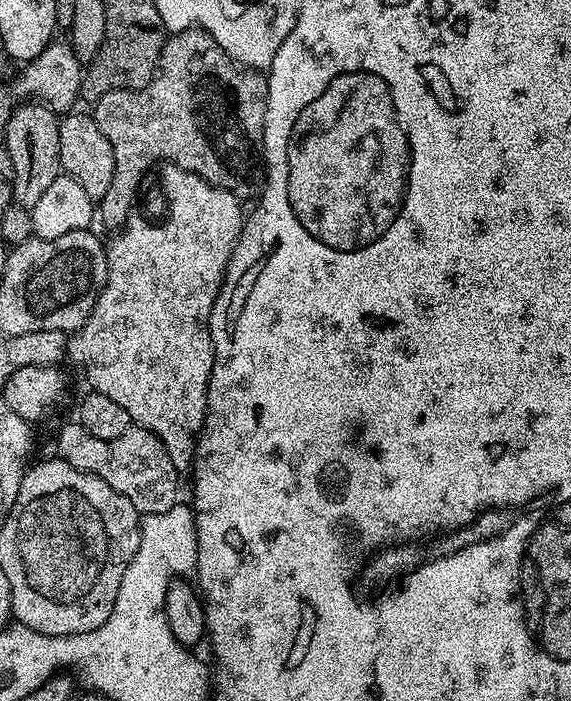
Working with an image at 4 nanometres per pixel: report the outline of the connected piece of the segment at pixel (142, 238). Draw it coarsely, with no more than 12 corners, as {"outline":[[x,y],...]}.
{"outline":[[165,163],[78,339],[91,387],[191,469],[241,201]]}

